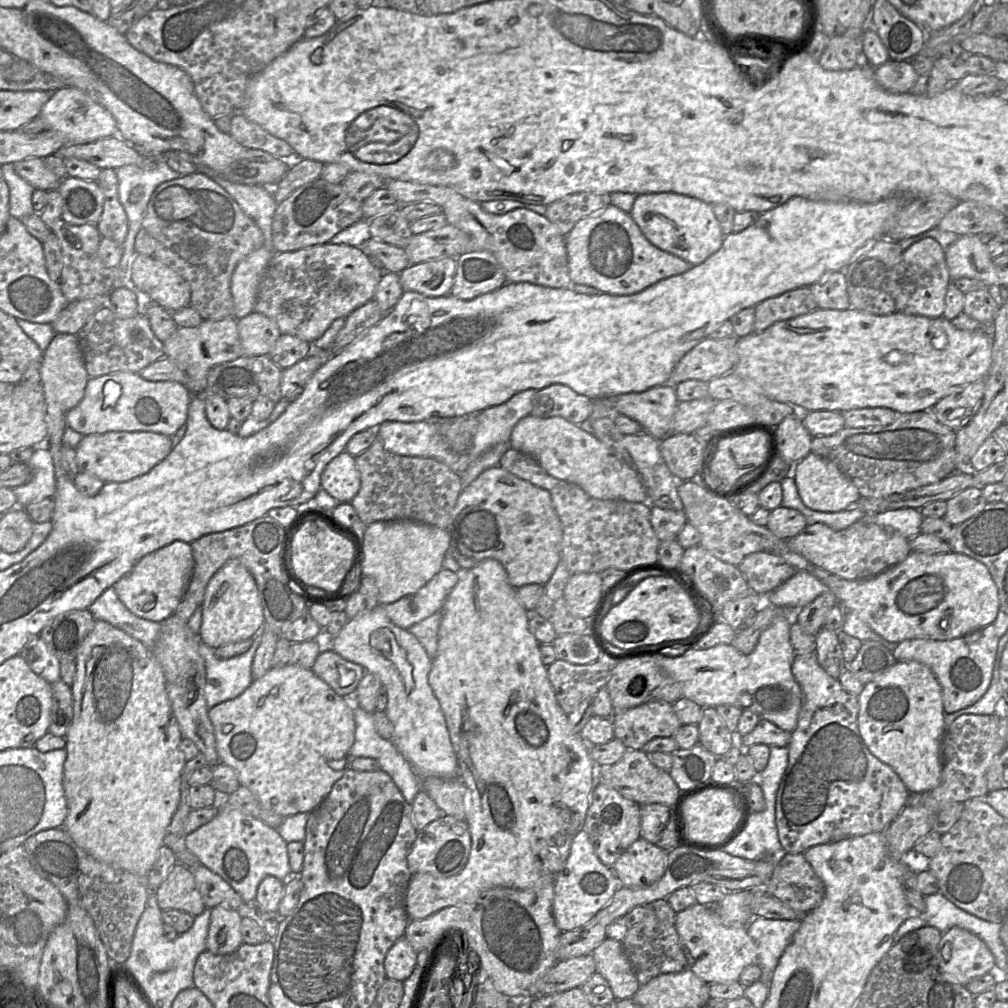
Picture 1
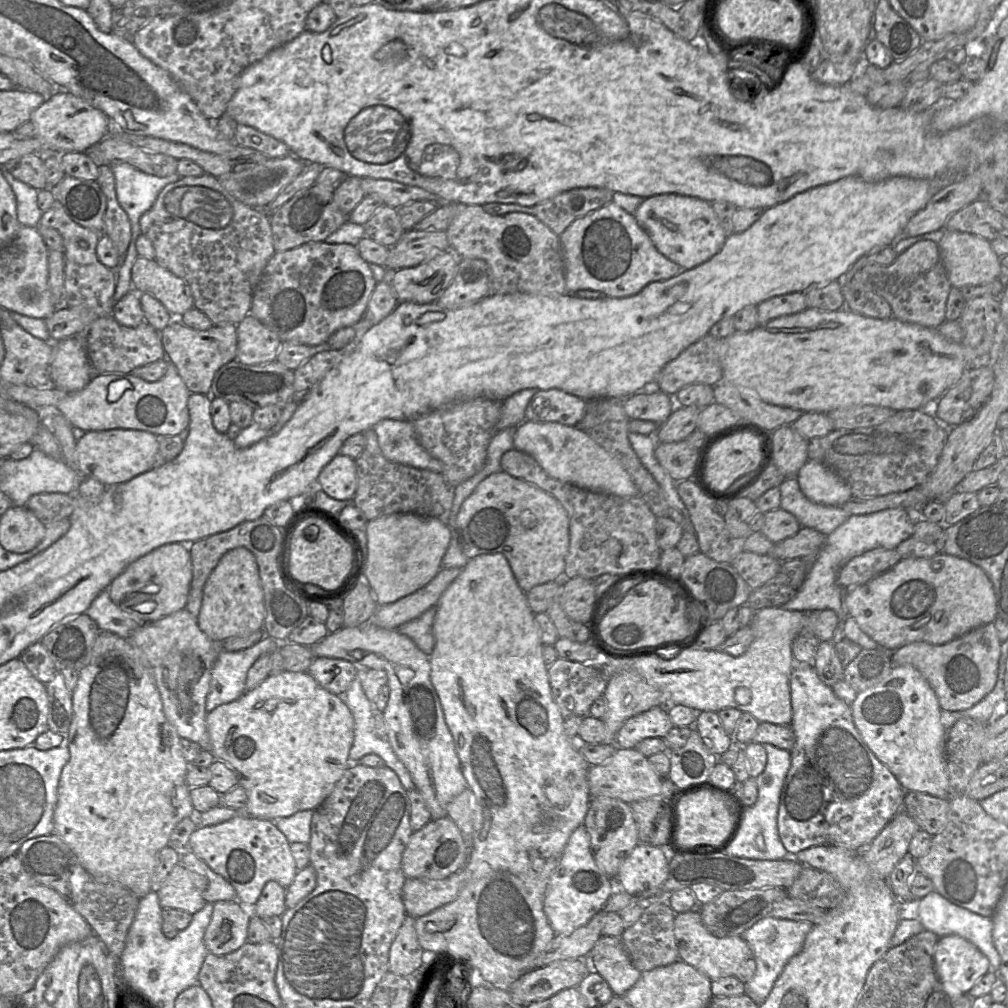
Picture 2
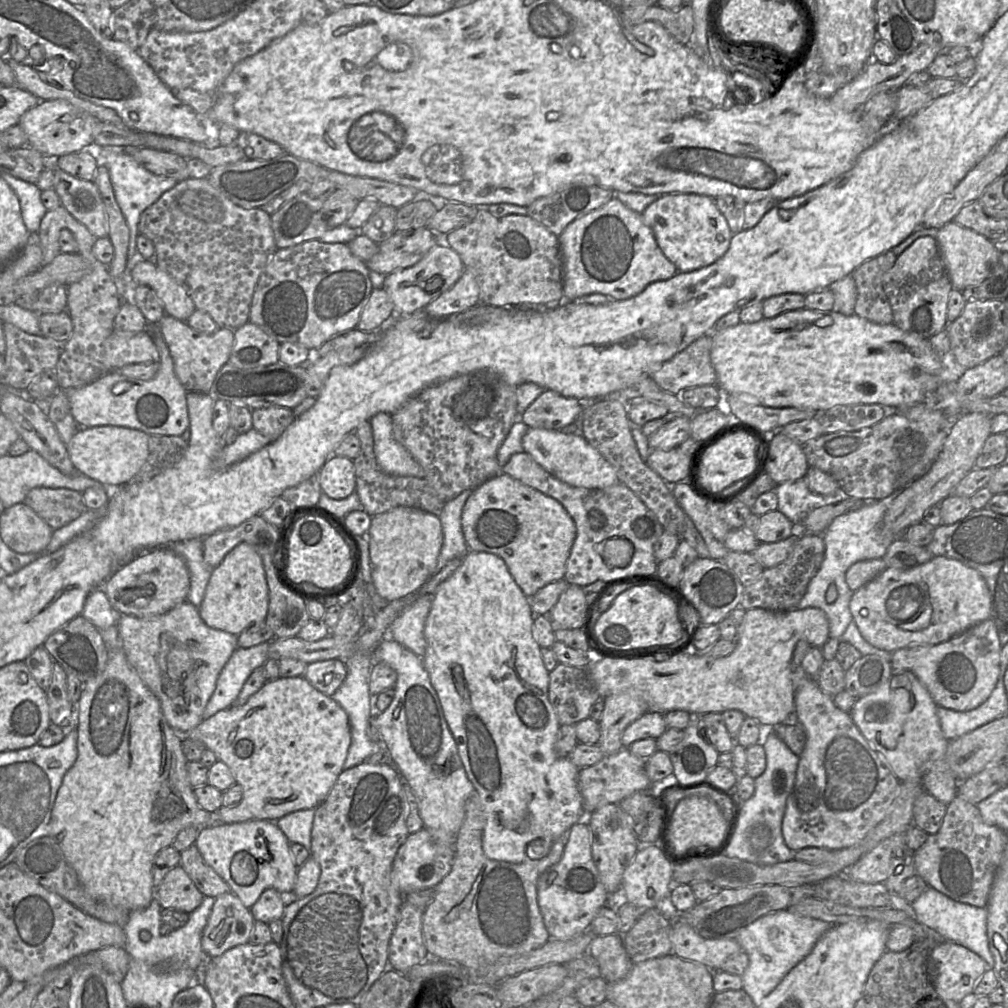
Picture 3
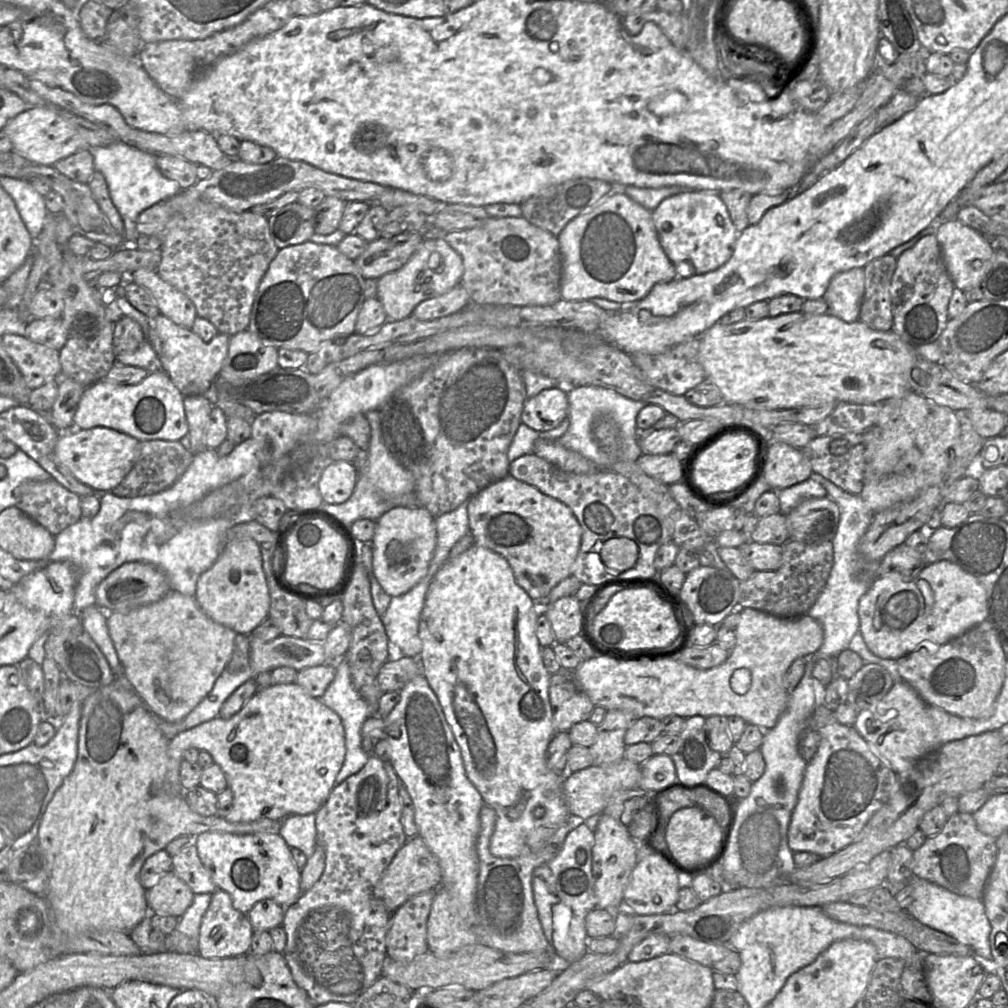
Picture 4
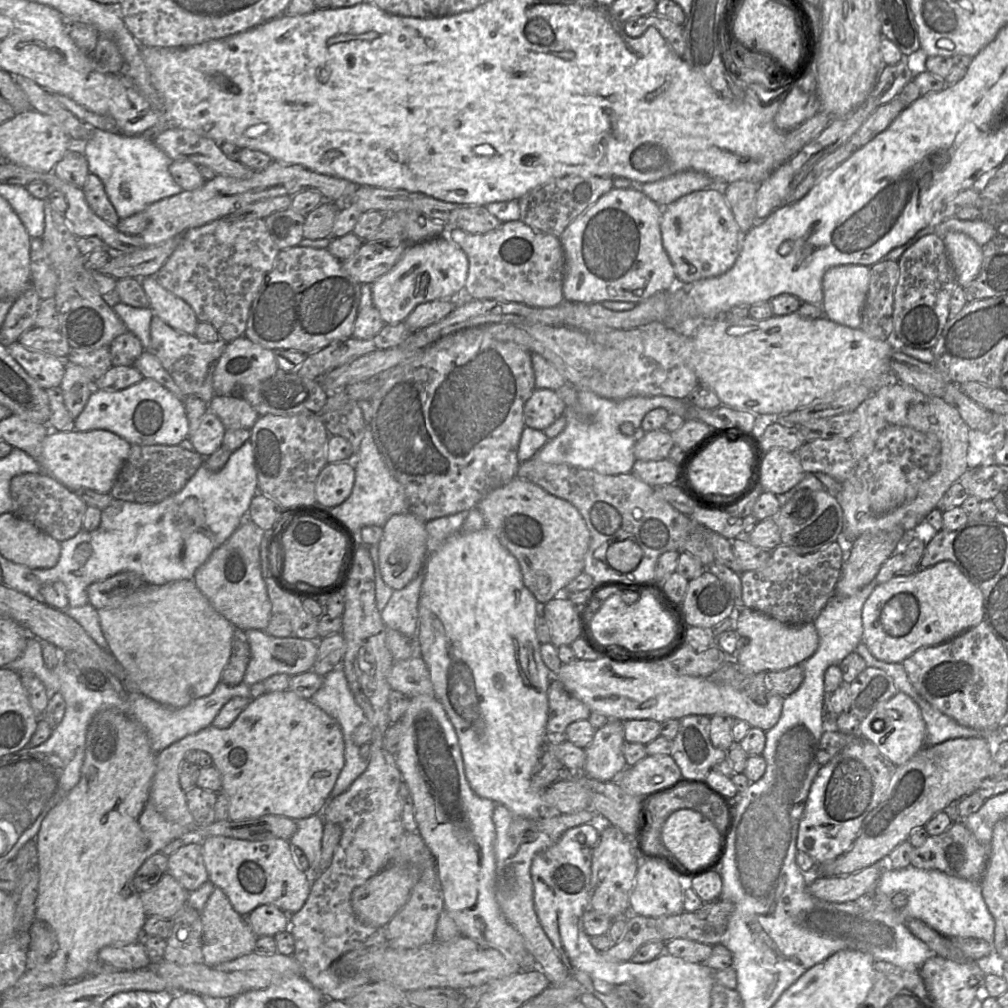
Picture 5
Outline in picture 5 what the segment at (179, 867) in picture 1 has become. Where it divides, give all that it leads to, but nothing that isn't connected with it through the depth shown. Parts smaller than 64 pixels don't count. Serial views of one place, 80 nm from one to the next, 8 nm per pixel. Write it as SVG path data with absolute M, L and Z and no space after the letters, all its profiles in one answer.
M164 873L151 889L141 893L147 916L172 918L188 903L187 891L171 874Z

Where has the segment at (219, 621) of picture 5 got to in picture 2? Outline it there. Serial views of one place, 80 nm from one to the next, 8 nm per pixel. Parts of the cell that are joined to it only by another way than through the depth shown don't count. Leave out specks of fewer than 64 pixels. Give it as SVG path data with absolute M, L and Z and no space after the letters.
M186 608L157 621L141 624L128 639L142 654L159 691L163 711L181 738L211 751L206 726L206 697L212 669L222 650L221 643L210 639L198 626L198 620Z

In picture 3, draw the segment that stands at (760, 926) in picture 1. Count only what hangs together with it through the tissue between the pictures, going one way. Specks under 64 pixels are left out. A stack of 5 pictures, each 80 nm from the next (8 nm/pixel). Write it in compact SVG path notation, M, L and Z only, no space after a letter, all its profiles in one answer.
M779 910L759 917L739 932L736 941L749 957L749 965L741 976L742 989L756 1007L812 951L816 942L831 926L828 922L800 916L790 910Z

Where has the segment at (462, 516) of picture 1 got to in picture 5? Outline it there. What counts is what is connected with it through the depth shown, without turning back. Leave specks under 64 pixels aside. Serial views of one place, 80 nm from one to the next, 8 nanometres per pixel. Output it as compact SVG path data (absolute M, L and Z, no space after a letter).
M515 477L513 480L511 480L508 484L497 488L493 491L491 491L485 498L481 500L481 502L477 505L478 509L483 514L483 517L485 519L486 527L491 529L501 544L518 560L521 573L522 573L522 579L523 583L528 588L531 593L535 596L536 600L539 603L547 603L554 597L560 595L564 592L564 588L578 575L580 575L583 572L584 568L584 559L586 552L589 548L590 544L590 533L586 526L586 523L582 517L582 515L579 513L579 511L568 501L560 499L556 496L551 495L550 493L546 492L544 489L542 489L540 486L528 481L523 480L518 477Z

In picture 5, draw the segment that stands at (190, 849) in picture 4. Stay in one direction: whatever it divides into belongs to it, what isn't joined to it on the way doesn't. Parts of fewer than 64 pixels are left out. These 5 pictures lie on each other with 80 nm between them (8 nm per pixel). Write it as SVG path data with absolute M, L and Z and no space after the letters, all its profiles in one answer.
M198 839L187 840L171 854L168 857L167 872L189 892L209 881L201 842Z

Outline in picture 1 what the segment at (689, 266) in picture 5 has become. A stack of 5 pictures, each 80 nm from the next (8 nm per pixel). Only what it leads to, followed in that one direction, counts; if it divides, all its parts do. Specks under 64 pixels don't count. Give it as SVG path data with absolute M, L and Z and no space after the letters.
M675 192L637 195L629 214L650 243L693 266L718 251L725 237L710 204Z

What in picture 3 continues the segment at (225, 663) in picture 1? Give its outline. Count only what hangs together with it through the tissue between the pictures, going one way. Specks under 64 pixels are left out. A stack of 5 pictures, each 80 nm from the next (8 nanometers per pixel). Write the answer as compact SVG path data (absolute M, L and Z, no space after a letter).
M269 642L253 647L238 647L221 671L214 693L203 712L203 720L234 705L252 672L268 660Z

